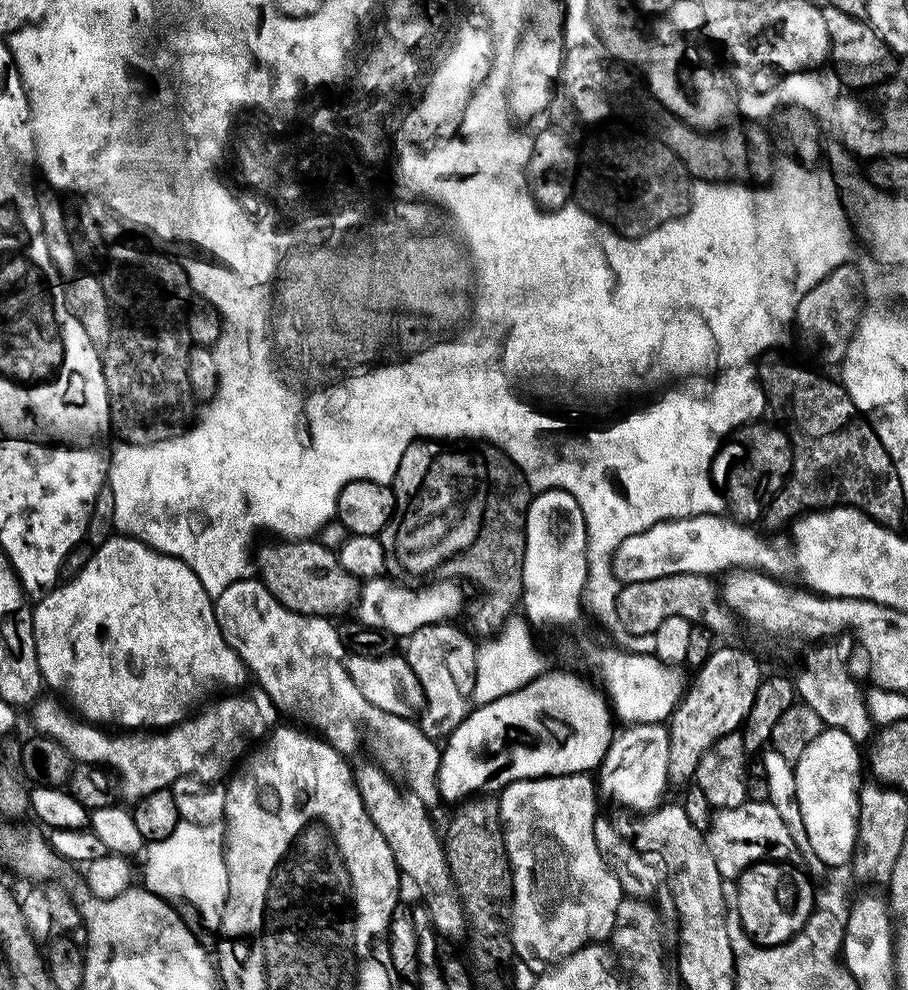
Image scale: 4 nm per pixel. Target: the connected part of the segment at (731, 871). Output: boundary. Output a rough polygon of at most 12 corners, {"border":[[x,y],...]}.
{"border":[[768,801],[713,811],[706,839],[735,881],[761,860],[798,855]]}

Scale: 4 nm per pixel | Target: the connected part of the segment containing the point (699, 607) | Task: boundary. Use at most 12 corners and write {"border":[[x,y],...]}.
{"border":[[707,576],[623,585],[617,621],[655,633],[671,616],[728,632],[733,613]]}

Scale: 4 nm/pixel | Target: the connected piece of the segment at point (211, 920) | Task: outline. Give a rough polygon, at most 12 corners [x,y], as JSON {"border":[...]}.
{"border":[[220,824],[155,841],[143,887],[185,924],[219,929],[228,901]]}

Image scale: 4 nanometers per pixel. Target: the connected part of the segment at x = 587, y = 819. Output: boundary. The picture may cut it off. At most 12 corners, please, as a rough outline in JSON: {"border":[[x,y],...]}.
{"border":[[593,777],[499,793],[510,935],[539,974],[604,942],[625,899]]}

